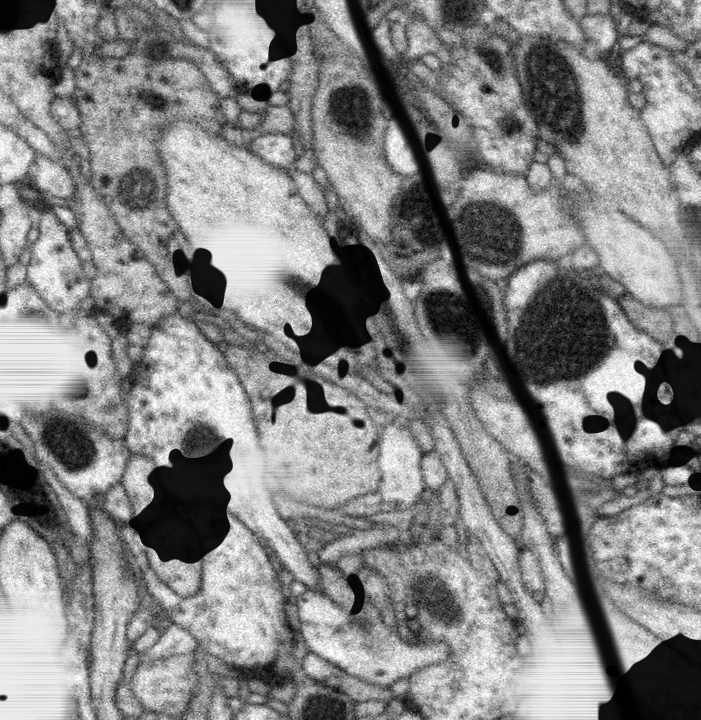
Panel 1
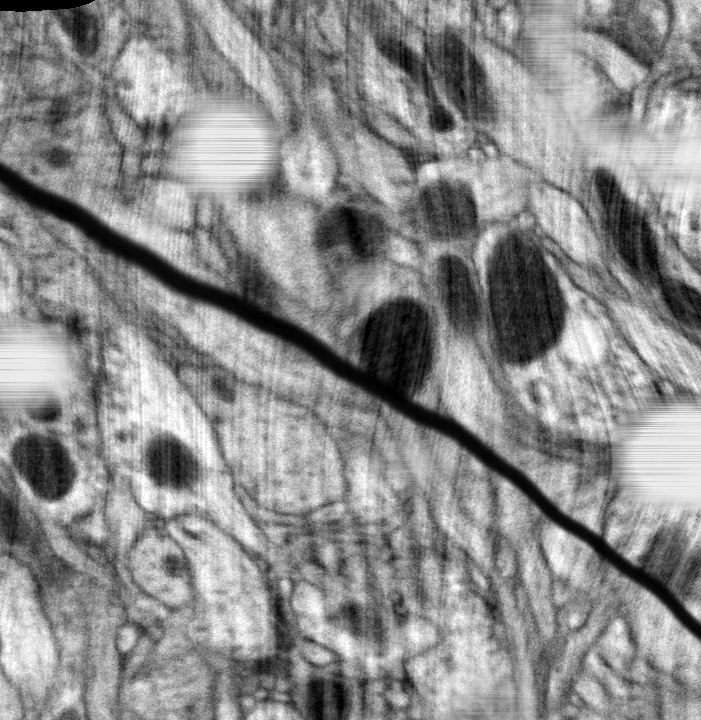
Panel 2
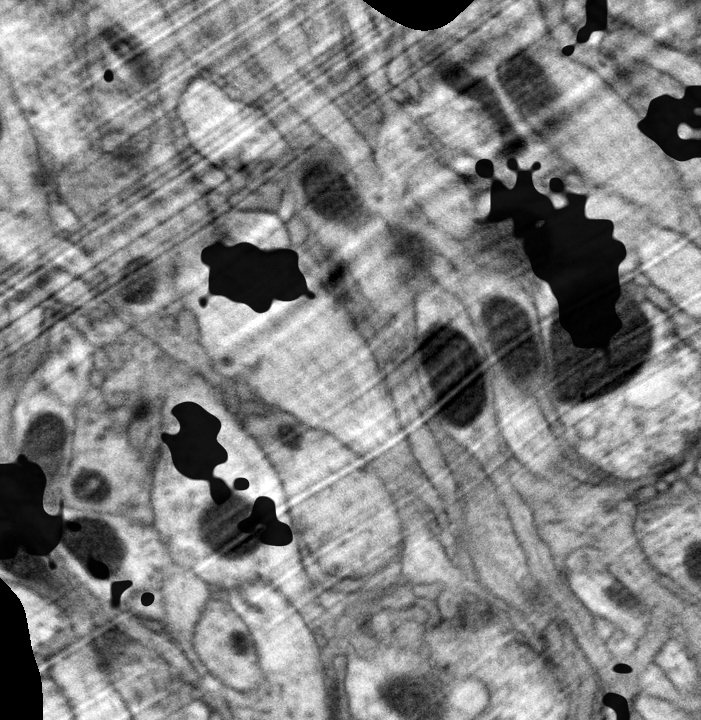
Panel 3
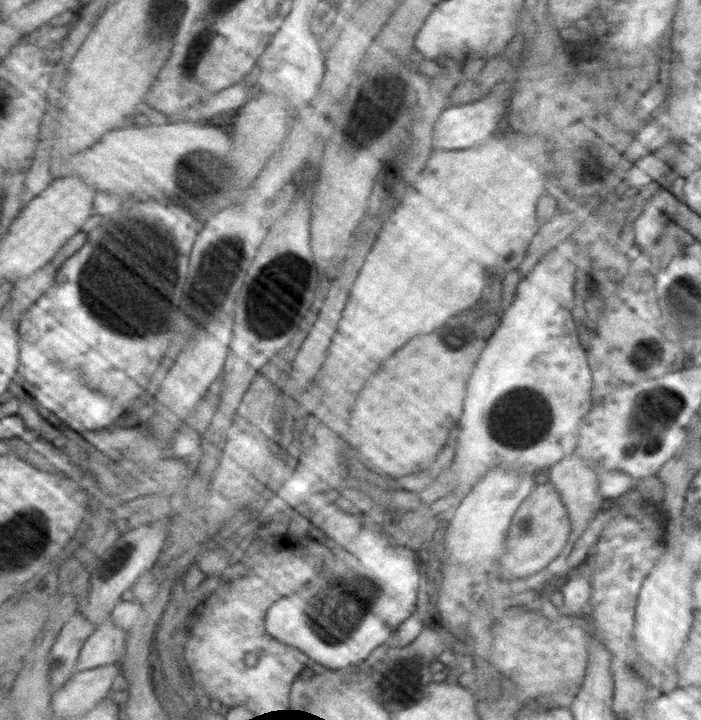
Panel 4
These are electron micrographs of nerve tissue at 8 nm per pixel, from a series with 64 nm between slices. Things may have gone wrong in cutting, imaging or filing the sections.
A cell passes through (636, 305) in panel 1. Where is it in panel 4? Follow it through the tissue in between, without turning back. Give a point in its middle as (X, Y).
(27, 291)

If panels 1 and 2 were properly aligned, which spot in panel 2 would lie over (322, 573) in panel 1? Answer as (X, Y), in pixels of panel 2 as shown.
(307, 571)

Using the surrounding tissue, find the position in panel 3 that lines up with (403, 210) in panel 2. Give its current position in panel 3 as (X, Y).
(457, 237)

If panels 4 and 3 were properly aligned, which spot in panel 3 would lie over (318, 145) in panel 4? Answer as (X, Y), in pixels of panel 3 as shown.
(392, 221)

